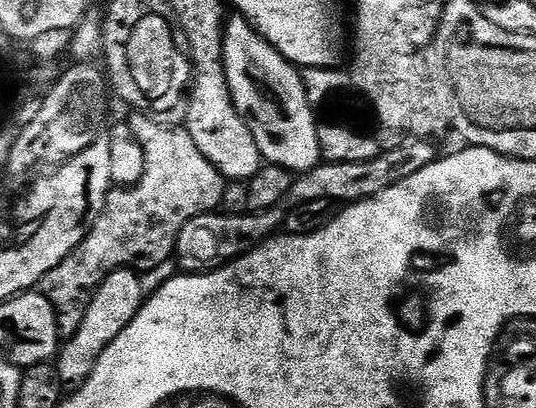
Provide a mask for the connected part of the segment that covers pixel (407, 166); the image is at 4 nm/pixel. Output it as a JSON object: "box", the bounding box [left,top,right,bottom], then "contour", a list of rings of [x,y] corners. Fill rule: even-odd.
{"box":[286,138,437,205],"contour":[[[412,138],[391,150],[380,150],[375,159],[369,161],[349,161],[348,163],[320,162],[312,166],[303,176],[296,178],[291,184],[291,192],[286,202],[291,205],[329,199],[339,205],[360,203],[362,199],[373,197],[377,193],[385,193],[393,185],[405,181],[405,177],[413,177],[413,173],[421,173],[437,158],[434,142],[430,138]]]}

